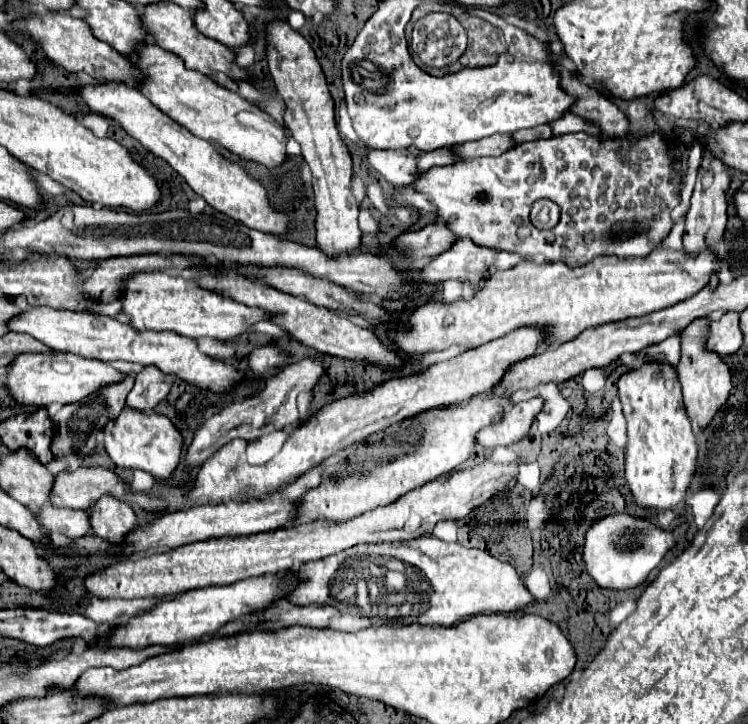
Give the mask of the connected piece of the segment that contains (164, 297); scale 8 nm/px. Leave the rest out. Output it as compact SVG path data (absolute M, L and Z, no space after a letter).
M165 272L135 274L129 278L127 292L121 296L121 304L121 312L133 316L131 326L135 330L169 330L187 338L211 336L219 340L235 340L241 334L247 334L253 324L273 318L273 314L261 308L247 308L245 304L207 290L197 282L189 282L181 276L171 276Z

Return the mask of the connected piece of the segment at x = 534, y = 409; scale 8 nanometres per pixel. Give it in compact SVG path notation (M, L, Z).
M529 398L525 402L515 404L511 410L507 408L499 422L479 430L477 444L483 446L485 450L493 450L497 446L511 446L519 442L529 432L529 426L533 424L541 408L543 408L541 398Z

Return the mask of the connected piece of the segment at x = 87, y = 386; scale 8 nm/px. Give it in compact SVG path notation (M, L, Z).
M19 354L15 362L9 366L9 382L7 388L11 390L11 396L27 406L49 406L53 402L59 404L71 404L79 402L85 396L97 392L99 388L111 386L115 382L123 382L123 372L115 370L107 362L91 360L91 358L79 358L75 354Z

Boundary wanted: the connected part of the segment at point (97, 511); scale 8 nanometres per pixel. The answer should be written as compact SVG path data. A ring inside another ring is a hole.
M103 496L99 502L95 502L89 514L91 514L93 532L113 546L123 544L125 534L137 528L137 516L131 510L131 506L111 496Z

